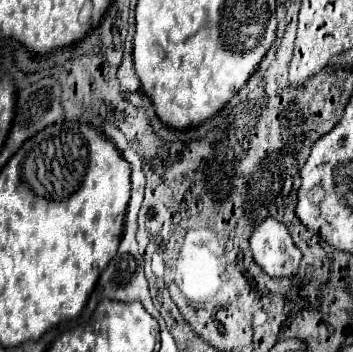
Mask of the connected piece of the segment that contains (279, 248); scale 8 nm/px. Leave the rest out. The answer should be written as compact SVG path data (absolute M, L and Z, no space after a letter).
M272 217L260 223L250 237L250 249L252 249L254 261L270 277L298 275L302 251L294 245L292 235L284 223Z

